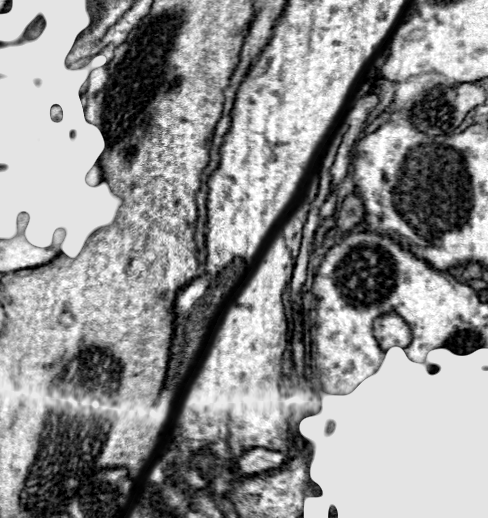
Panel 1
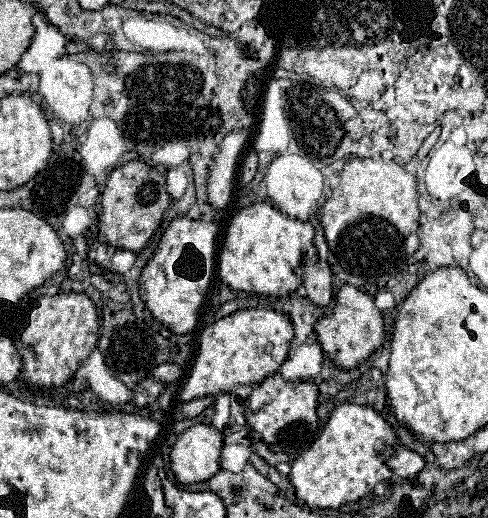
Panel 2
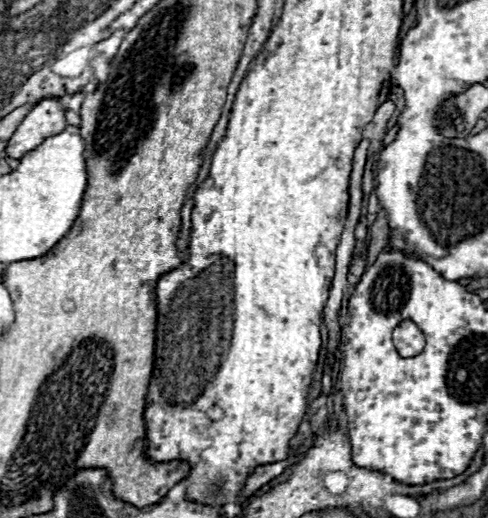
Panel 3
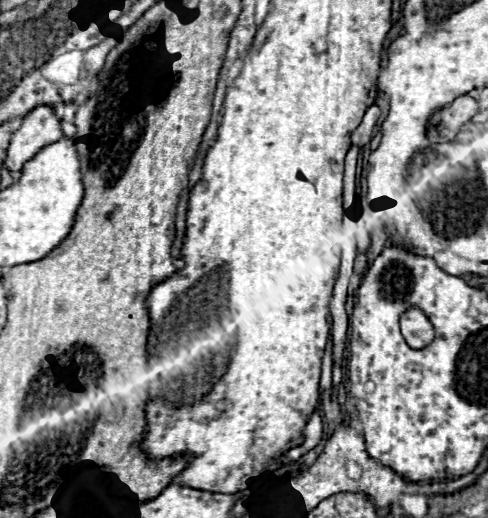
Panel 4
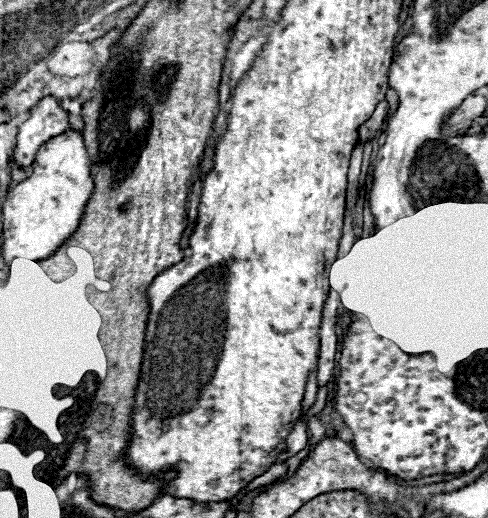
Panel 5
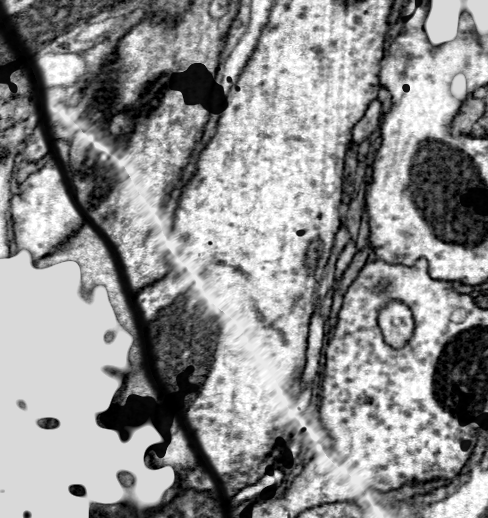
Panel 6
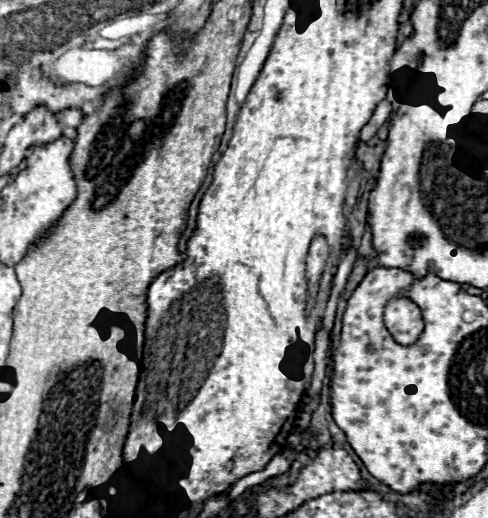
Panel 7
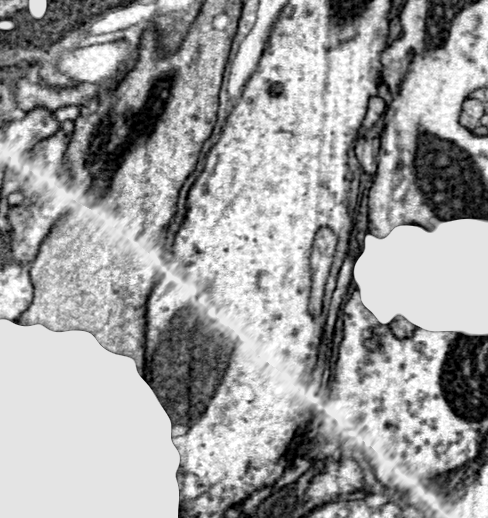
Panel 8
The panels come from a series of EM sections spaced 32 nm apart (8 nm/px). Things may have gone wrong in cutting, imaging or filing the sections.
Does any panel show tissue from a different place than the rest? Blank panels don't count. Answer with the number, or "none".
2

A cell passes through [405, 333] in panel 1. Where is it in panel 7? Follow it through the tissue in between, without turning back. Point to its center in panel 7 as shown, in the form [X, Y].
[403, 322]

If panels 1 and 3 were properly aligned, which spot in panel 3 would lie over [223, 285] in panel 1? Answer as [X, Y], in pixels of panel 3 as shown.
[210, 276]

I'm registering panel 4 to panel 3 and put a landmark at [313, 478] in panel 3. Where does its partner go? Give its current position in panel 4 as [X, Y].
[331, 464]

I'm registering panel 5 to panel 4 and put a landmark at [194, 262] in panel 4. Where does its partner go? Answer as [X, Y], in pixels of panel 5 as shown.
[201, 252]

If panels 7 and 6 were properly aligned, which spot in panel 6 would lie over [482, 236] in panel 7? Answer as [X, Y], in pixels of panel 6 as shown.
[475, 232]

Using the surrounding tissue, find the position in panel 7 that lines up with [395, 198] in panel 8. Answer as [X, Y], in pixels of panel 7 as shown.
[398, 205]

